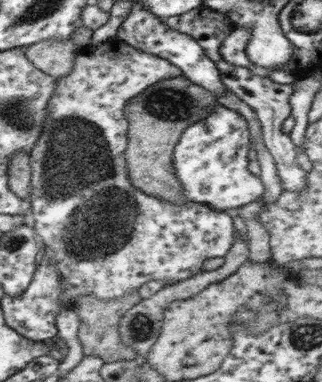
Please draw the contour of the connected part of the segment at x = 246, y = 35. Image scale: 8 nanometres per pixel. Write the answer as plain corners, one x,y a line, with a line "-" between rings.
247,26
234,27
231,34
223,40
220,48
220,55
224,61
236,67
250,69
251,73
260,77
269,78
275,69
265,69
255,66
251,60
247,58
246,46
252,36
252,30

